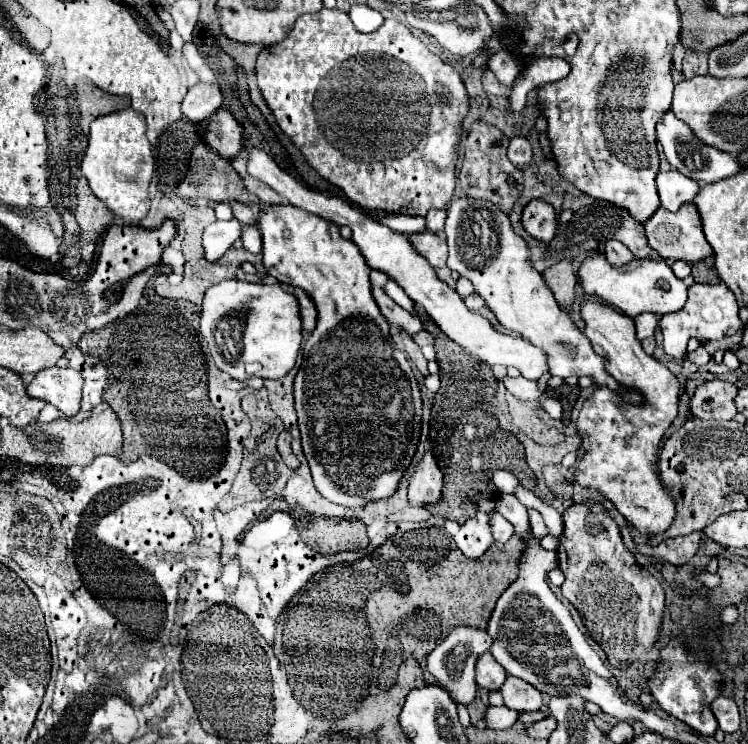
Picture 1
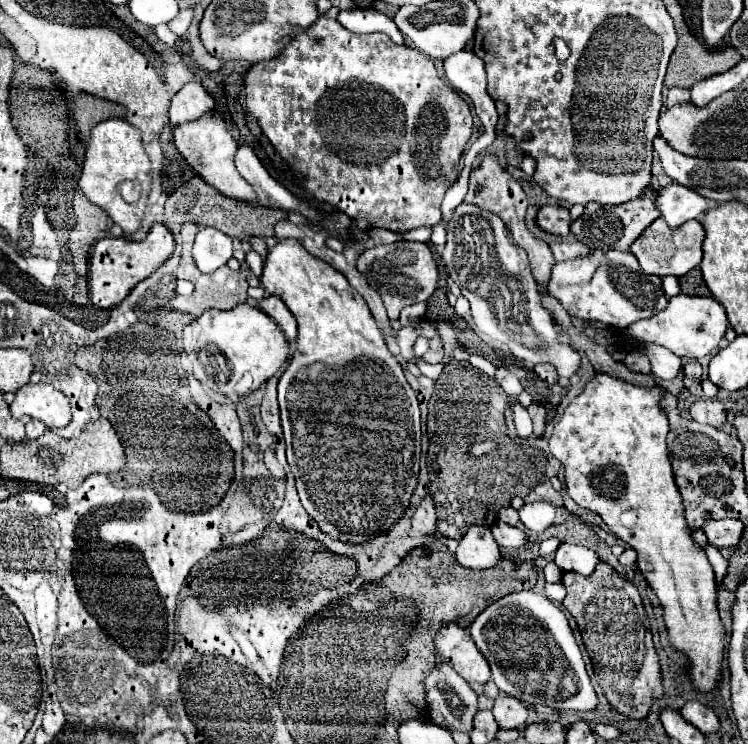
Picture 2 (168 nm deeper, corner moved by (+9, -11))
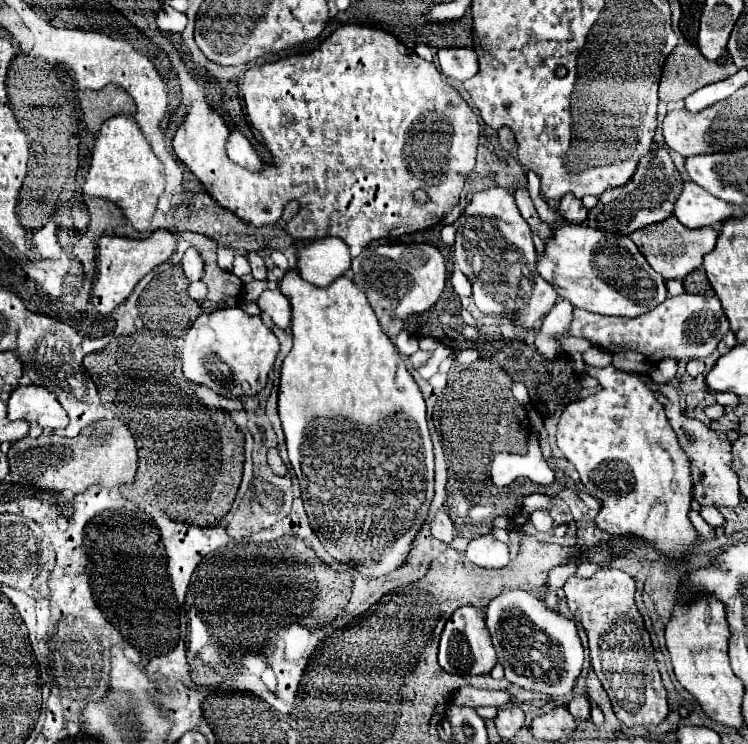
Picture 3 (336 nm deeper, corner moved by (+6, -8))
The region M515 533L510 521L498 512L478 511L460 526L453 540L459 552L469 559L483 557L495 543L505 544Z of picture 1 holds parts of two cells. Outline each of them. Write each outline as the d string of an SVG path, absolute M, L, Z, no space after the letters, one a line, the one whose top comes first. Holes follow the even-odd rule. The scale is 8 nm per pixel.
M478 511L475 517L468 518L460 526L453 540L459 552L469 559L483 557L495 543L491 528L491 514Z
M495 511L491 514L491 528L495 542L501 544L507 543L510 537L515 534L512 523Z

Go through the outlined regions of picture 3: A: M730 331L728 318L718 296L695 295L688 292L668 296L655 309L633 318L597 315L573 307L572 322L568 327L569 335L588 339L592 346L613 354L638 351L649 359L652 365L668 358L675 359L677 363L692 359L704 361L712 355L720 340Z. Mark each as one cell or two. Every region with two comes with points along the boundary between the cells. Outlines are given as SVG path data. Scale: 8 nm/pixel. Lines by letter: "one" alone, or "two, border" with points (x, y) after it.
A: one

